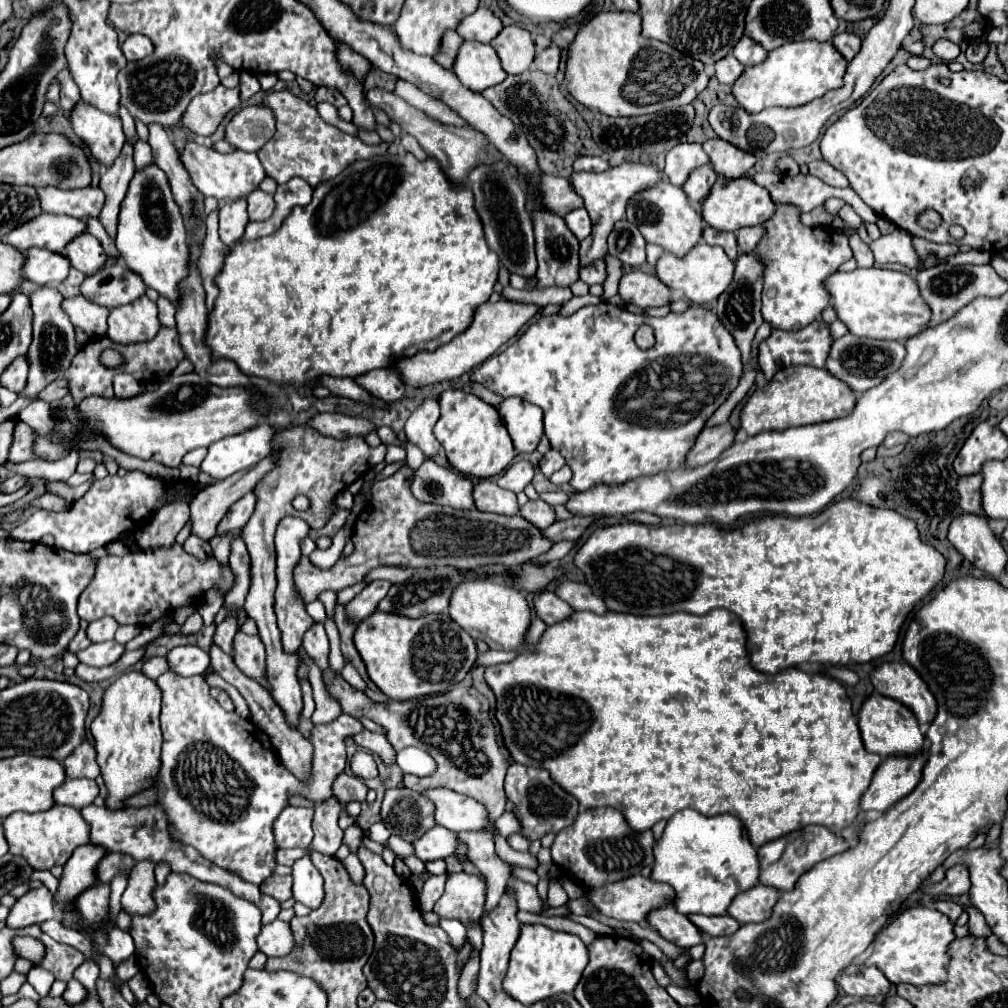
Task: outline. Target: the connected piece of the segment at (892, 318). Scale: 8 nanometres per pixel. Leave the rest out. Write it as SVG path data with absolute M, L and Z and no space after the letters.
M878 267L854 269L850 273L836 271L824 281L824 289L830 295L830 307L834 307L838 319L856 337L906 341L924 331L930 321L930 309L924 305L916 281L900 271Z

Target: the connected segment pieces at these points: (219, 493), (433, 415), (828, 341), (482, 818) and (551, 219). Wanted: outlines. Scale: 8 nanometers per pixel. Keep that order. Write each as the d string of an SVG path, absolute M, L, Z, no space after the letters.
M266 457L264 461L260 461L260 465L246 469L244 473L234 473L224 481L200 489L190 501L192 535L210 541L216 535L216 525L224 517L224 513L228 513L230 505L250 493L252 485L256 485L256 481L260 481L260 477L268 473L268 469L272 469L272 461L268 461Z
M428 397L416 407L416 411L410 415L410 419L404 425L406 439L416 443L426 457L436 455L440 449L440 443L432 433L432 427L438 421L438 417L440 417L438 397Z
M816 319L812 325L800 329L800 333L776 333L776 331L772 331L768 341L764 341L764 345L760 345L760 357L758 357L760 369L762 369L764 377L770 381L778 369L784 369L788 365L822 367L826 357L828 357L830 345L832 345L832 337L830 337L828 325L822 319Z
M434 787L422 791L434 805L434 819L440 827L446 827L454 833L458 831L480 831L488 825L488 813L484 813L484 805L464 797L448 787Z
M538 205L532 213L534 219L534 235L536 235L536 257L538 257L538 271L536 271L536 287L570 287L574 281L580 279L580 241L572 235L572 231L564 225L562 217L556 217L556 213L544 213Z

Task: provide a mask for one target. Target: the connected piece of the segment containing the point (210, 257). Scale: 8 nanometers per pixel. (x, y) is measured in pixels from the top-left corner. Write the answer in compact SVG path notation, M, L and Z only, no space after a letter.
M214 211L208 217L208 241L204 241L204 249L200 249L198 263L196 263L198 269L200 269L202 281L204 281L208 309L212 309L214 299L218 295L218 289L214 285L214 277L216 277L216 273L220 273L222 263L224 263L224 257L228 255L228 249L230 249L218 237L218 215L216 213L218 211Z

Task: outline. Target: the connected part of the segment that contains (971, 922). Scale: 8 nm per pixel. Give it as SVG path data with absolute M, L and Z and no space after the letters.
M972 905L966 909L966 913L970 915L970 919L968 919L968 931L970 931L970 935L974 935L974 937L988 937L988 935L992 935L992 931L986 927L984 917L980 917L976 913L976 909L972 909Z

